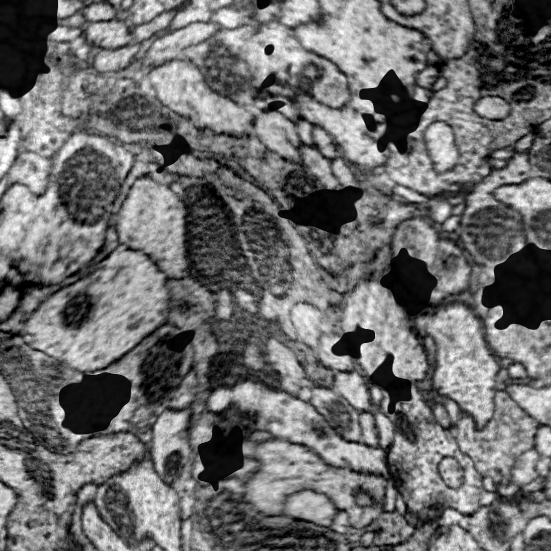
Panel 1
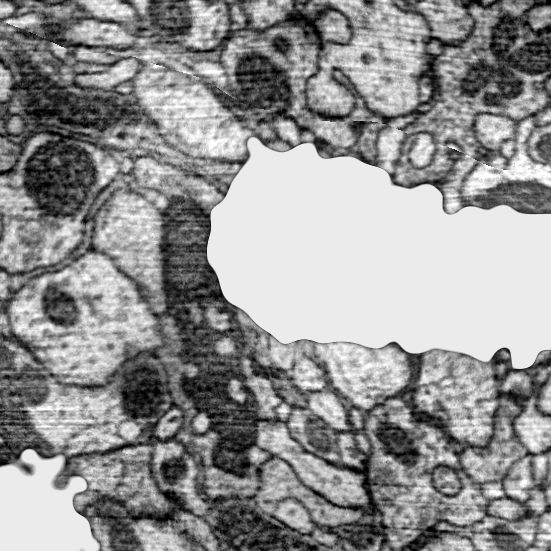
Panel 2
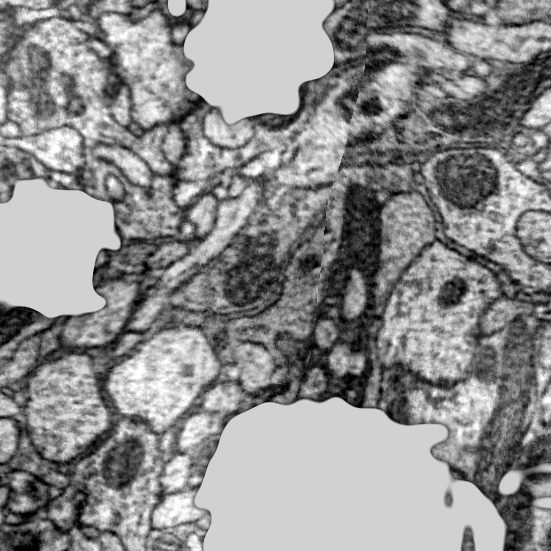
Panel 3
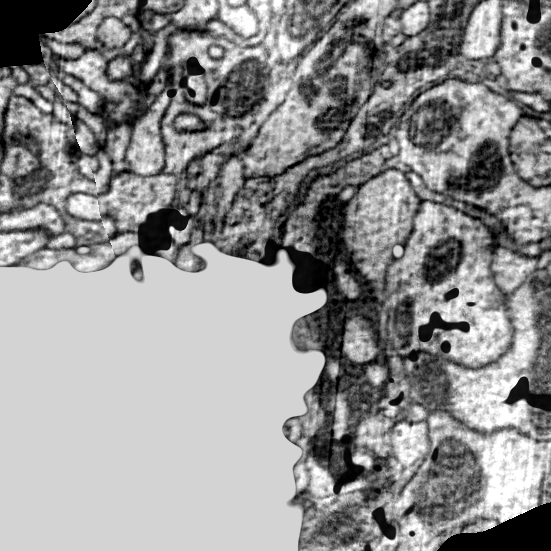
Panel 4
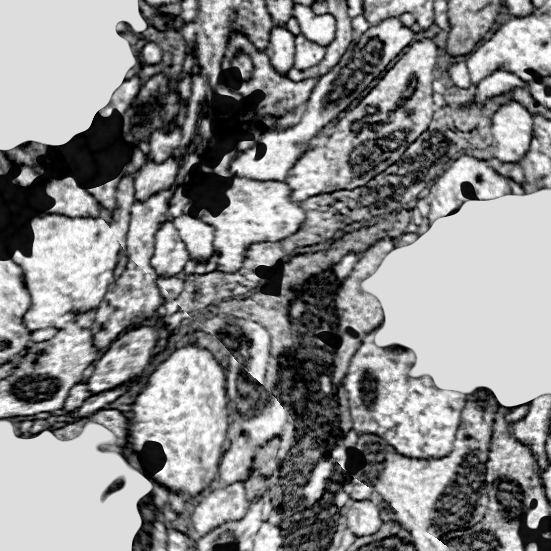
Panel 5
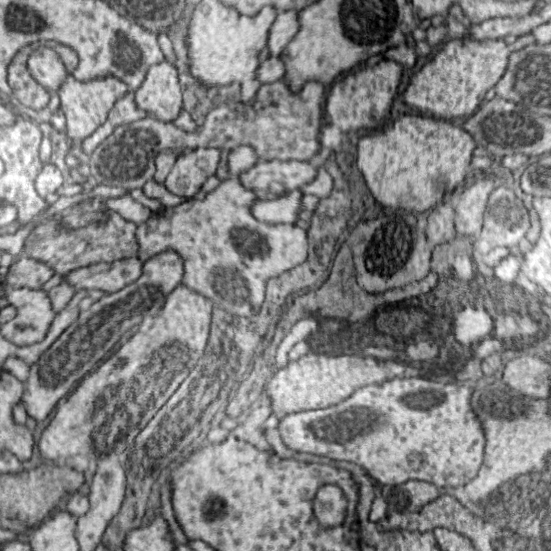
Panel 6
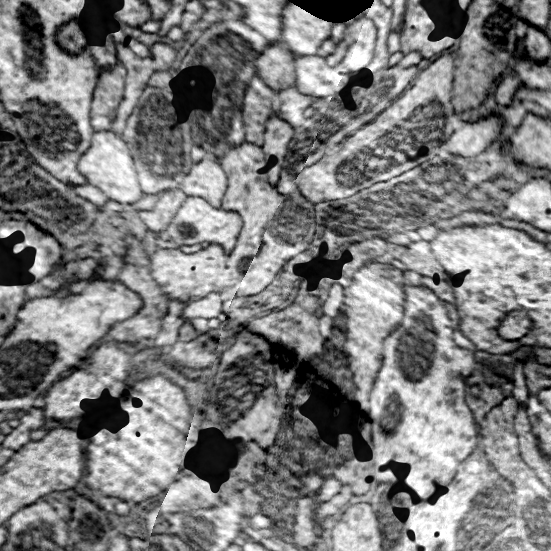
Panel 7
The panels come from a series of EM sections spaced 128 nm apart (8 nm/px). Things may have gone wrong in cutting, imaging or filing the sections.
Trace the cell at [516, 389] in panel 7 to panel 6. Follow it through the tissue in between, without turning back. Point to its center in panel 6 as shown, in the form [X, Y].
[379, 509]

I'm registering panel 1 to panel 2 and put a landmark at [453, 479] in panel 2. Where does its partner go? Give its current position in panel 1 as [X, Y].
[458, 477]

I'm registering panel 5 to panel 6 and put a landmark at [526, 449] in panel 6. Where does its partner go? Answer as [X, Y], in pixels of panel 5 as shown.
[432, 544]

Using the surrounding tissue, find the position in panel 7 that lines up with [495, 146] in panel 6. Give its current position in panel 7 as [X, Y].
[111, 513]

